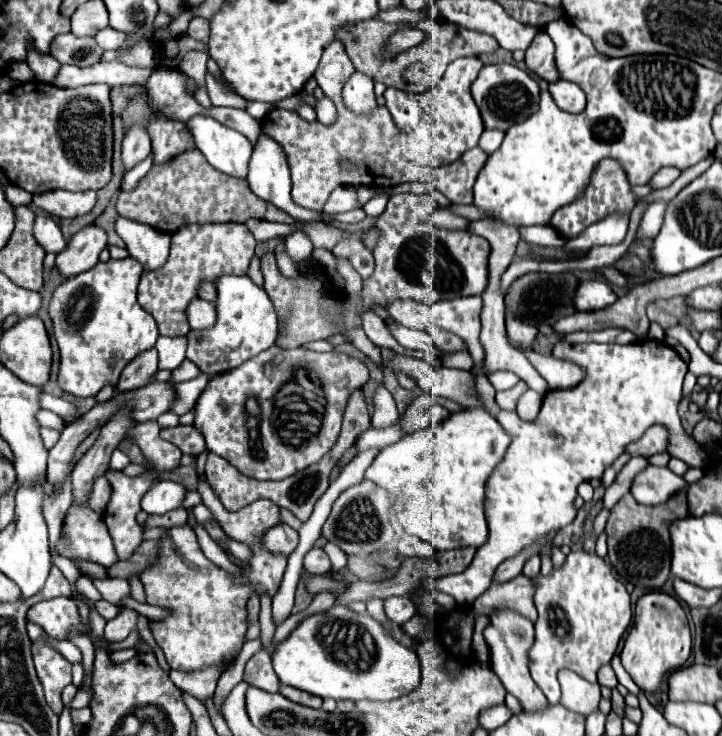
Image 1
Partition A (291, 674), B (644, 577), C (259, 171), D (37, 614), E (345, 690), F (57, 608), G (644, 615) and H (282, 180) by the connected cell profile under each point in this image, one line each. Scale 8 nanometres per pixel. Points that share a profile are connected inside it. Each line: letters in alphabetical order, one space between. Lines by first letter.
A E
B
C H
D F
G

